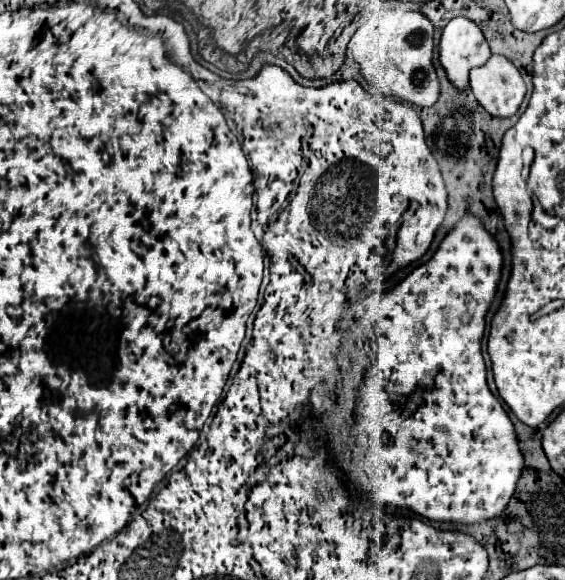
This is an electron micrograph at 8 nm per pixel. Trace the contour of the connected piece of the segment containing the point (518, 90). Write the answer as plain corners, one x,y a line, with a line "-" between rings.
491,55
485,65
473,67
469,83
477,101
495,117
515,115
527,91
521,71
501,55

